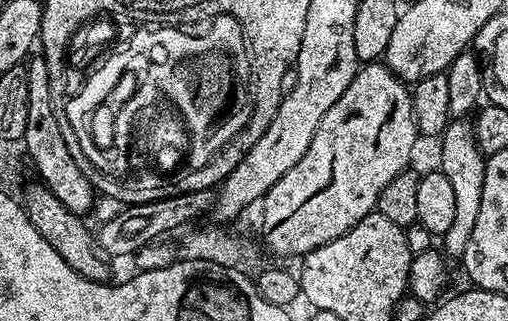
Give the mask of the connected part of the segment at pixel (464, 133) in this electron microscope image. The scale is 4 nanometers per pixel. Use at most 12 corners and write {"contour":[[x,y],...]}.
{"contour":[[459,116],[441,135],[438,169],[455,194],[441,236],[462,259],[481,209],[487,158],[474,125]]}

